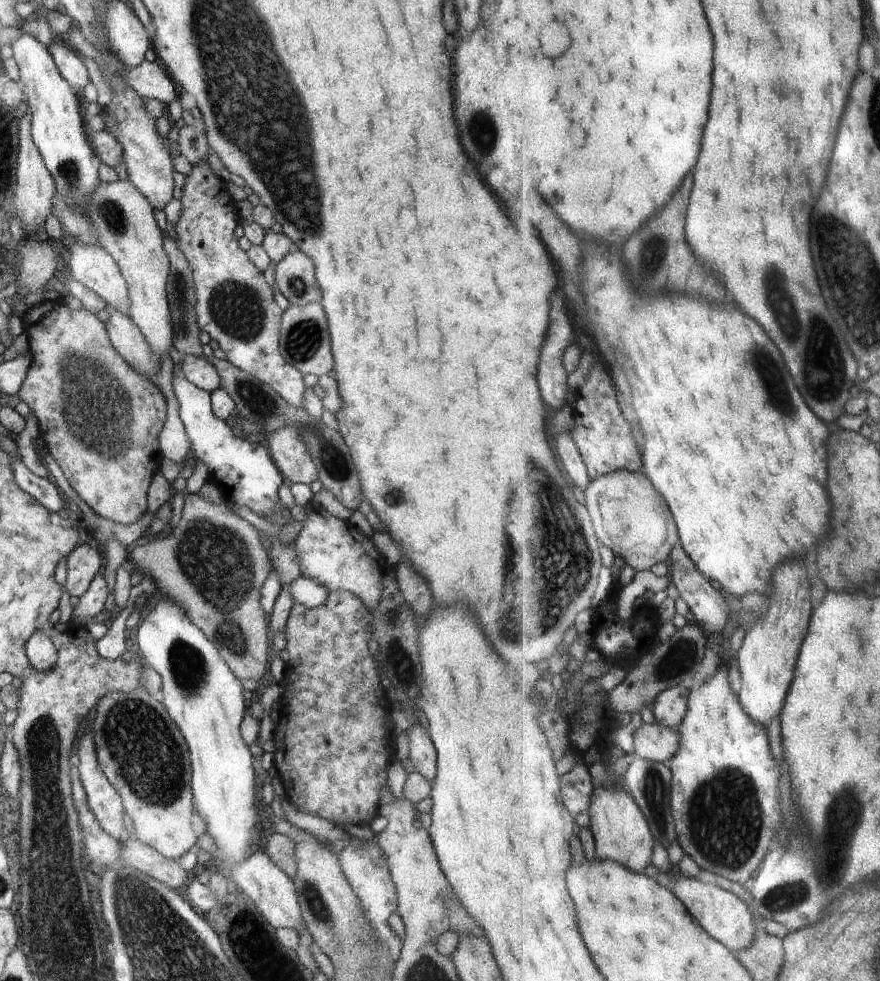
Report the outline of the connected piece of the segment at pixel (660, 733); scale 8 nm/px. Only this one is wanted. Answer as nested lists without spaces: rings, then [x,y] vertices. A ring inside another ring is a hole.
[[[656,721],[653,724],[643,722],[634,736],[634,755],[669,764],[678,754],[680,740],[682,740],[680,734],[679,730],[666,728]]]

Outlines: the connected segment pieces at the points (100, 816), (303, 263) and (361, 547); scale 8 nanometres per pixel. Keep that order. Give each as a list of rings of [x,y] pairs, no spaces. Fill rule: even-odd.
[[[93,735],[82,736],[77,754],[80,764],[77,767],[78,776],[85,794],[87,795],[88,807],[98,824],[116,840],[126,841],[132,835],[126,830],[123,819],[124,808],[118,792],[112,788],[110,782],[100,769],[100,764],[96,757],[96,750]]]
[[[298,248],[288,252],[275,268],[275,286],[294,306],[320,303],[322,294],[316,286],[314,264]]]
[[[314,502],[304,506],[306,519],[301,522],[295,538],[294,552],[298,558],[300,574],[313,579],[331,592],[346,591],[354,594],[369,609],[378,608],[382,594],[382,576],[385,559],[379,554],[374,544],[368,542],[348,521],[335,518]]]

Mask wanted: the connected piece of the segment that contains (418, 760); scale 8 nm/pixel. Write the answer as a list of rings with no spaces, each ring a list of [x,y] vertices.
[[[423,721],[415,723],[408,730],[404,730],[398,740],[398,746],[400,756],[403,755],[410,760],[415,772],[424,776],[432,785],[434,778],[436,778],[436,750],[434,750],[432,740]]]

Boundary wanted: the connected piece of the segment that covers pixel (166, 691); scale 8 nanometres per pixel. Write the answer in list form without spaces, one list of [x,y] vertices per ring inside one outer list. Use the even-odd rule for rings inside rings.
[[[164,597],[154,604],[150,614],[133,631],[131,646],[139,653],[140,659],[154,668],[162,678],[160,702],[178,730],[182,732],[190,750],[194,808],[204,820],[206,832],[214,838],[211,843],[216,845],[220,852],[220,856],[215,860],[216,864],[212,866],[213,870],[218,870],[230,881],[230,868],[250,856],[248,846],[252,846],[258,838],[256,826],[268,824],[260,799],[261,789],[255,781],[254,758],[240,736],[240,724],[249,706],[242,693],[244,688],[200,628],[192,624],[186,612],[170,598]]]

